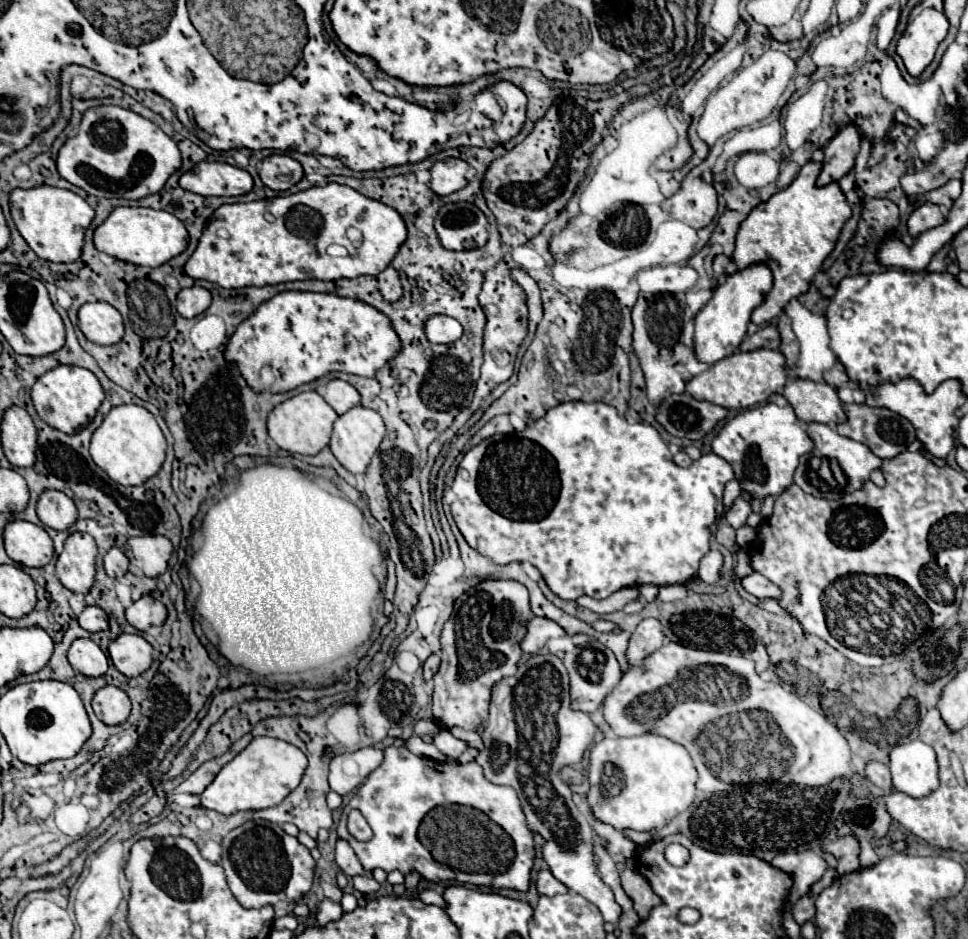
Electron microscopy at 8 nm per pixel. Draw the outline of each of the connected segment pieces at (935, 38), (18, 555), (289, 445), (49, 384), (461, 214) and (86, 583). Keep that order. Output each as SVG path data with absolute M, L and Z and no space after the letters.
M925 8L919 14L919 18L915 18L913 22L909 22L905 34L897 42L897 54L903 58L903 64L905 64L905 68L907 68L907 72L911 76L917 78L931 64L939 42L947 36L947 28L949 28L949 22L947 22L945 14L943 12L937 12L933 8Z
M13 520L5 526L5 550L11 560L27 568L41 568L53 558L53 540L49 534L31 522Z
M301 392L283 404L275 406L275 410L269 414L267 428L269 436L277 442L277 446L291 454L303 454L303 456L315 456L329 444L333 422L337 420L337 412L317 394L317 392Z
M57 366L49 370L47 374L43 374L33 384L31 398L39 418L45 424L49 424L51 428L59 432L73 434L73 432L79 432L83 426L87 426L95 418L101 402L105 400L105 394L93 372L79 366Z
M471 202L445 204L435 218L435 230L447 250L473 250L489 240L487 218Z
M73 532L65 540L65 548L57 558L59 582L71 592L87 594L97 574L95 558L97 558L97 544L93 536L83 532Z

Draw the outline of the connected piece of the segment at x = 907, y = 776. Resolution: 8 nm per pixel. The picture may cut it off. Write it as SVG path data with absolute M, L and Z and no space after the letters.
M921 740L893 748L889 768L893 788L913 798L927 796L939 784L935 750L929 744L921 744Z

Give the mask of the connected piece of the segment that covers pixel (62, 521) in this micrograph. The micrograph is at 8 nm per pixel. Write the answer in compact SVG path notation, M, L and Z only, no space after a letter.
M47 490L41 494L37 514L43 526L49 526L53 530L67 530L77 522L75 502L57 490Z

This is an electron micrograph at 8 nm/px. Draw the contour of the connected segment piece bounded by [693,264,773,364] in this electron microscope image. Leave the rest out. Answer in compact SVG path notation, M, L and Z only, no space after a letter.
M753 264L743 272L735 272L733 276L723 278L723 282L713 290L713 298L703 306L703 310L695 318L693 348L699 362L715 364L731 356L739 348L739 344L747 334L753 308L757 308L757 304L765 300L771 286L773 286L773 276L765 264Z

